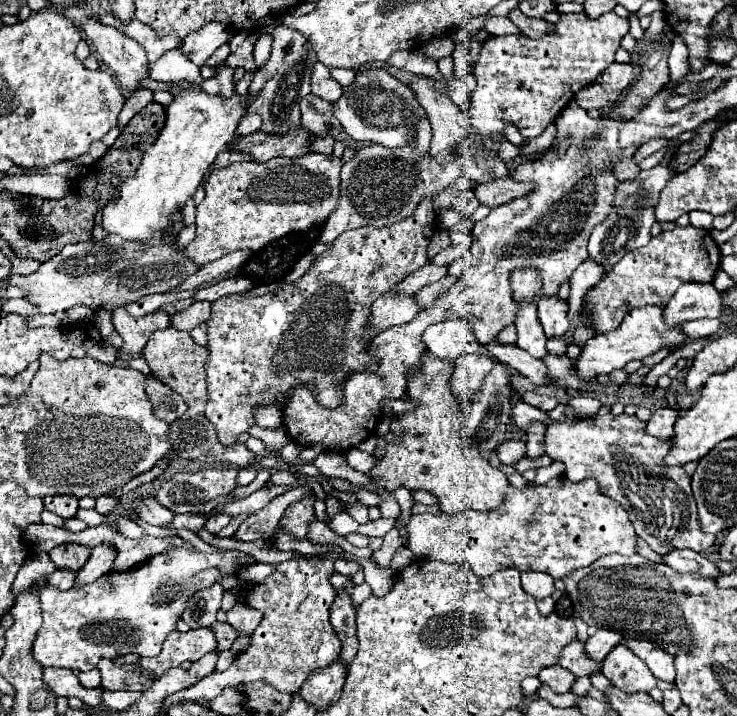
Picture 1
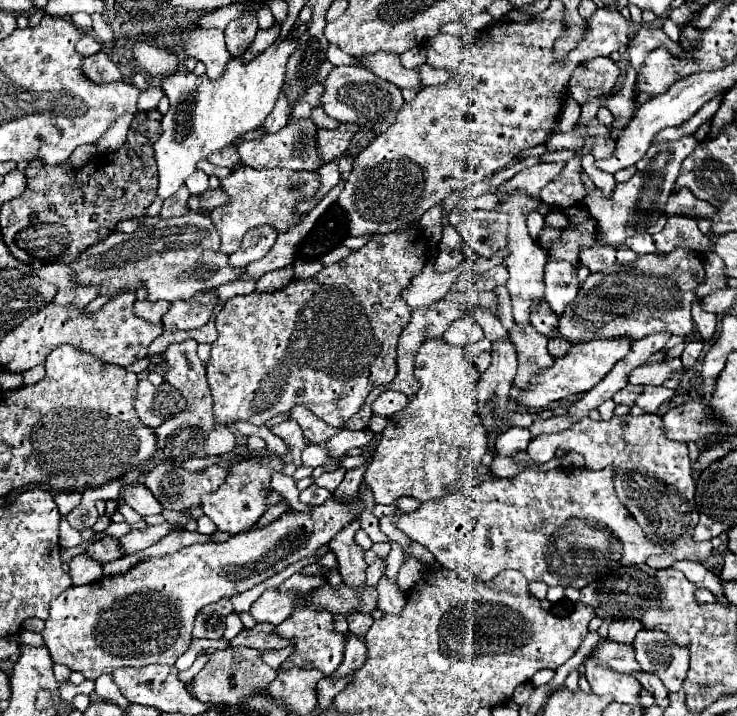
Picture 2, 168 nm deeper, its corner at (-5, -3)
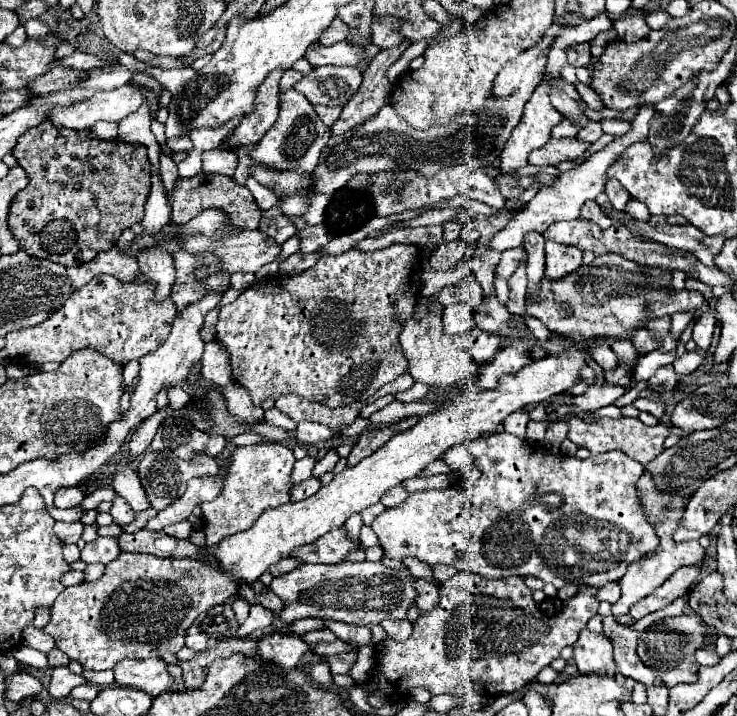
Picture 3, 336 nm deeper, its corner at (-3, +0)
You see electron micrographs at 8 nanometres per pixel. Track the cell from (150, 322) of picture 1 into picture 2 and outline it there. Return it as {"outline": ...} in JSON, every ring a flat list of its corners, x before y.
{"outline":[[138,292,138,302,134,306,134,312,148,322,160,322,162,316,166,314,168,306,170,304,166,304,166,302,148,302,146,292]]}

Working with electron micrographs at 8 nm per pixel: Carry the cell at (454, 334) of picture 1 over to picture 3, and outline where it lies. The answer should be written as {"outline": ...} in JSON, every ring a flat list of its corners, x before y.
{"outline":[[466,303,448,305,448,307,444,307,442,323,444,323,444,333,446,333,446,335,466,333,466,331,470,331,470,329,474,327,472,309,470,309]]}

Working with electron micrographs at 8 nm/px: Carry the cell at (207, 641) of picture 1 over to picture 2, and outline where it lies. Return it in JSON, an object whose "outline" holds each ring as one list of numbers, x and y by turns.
{"outline":[[232,612,230,618,226,620,226,632,224,632,224,638,226,638,226,640,232,640,232,638,238,636,238,632,242,632,242,630,244,630,242,620,238,618,236,612]]}

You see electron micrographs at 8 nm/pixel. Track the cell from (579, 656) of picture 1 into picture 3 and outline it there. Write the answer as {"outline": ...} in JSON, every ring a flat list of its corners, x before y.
{"outline":[[612,615,603,617,602,622,603,633,611,634,607,637,613,645,613,657,614,661,616,661,616,667,620,669,620,673,626,675,626,677,632,677,634,681,640,681,642,685,662,685,660,677,656,677,652,673,652,669,648,669,640,661,640,657,636,655,638,633,622,631,622,627,616,623]]}

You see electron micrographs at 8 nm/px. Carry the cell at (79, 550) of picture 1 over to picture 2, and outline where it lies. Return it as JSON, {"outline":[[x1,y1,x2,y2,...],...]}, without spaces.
{"outline":[[104,536,102,540,90,544,90,548,86,550,86,554,92,556,94,560,102,562,102,564,106,564,106,562,110,562,110,560,118,560,118,558,124,556,124,552,122,552,118,540,116,540,116,538,108,538,108,536]]}

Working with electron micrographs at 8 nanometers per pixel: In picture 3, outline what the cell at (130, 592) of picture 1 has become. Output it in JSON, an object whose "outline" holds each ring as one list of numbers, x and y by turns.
{"outline":[[572,345,562,355,550,355,550,357,536,359,536,361,532,361,532,365,526,365,518,373,510,373,492,391,476,391,476,393,466,393,466,395,456,397,454,401,450,401,442,409,438,409,436,413,422,417,410,431,392,437,386,445,382,445,370,457,362,459,358,465,346,467,342,473,334,475,334,479,328,485,324,485,318,493,314,493,312,497,298,501,298,503,286,503,282,507,266,509,248,531,230,535,224,541,220,541,218,545,204,547,206,553,216,559,214,565,210,561,190,559,190,557,188,559,186,557,184,559,180,559,180,557,166,559,166,557,156,557,156,555,120,553,120,557,116,561,106,565,106,573,98,581,92,581,92,583,84,581,80,585,66,587,54,601,54,605,50,609,50,623,42,631,46,635,52,635,56,641,56,647,60,651,64,651,72,661,78,661,84,669,94,669,94,671,112,669,116,663,120,663,124,659,164,657,166,653,176,655,184,647,184,635,186,635,186,629,192,625,192,621,206,609,210,609,214,605,222,605,222,603,226,603,228,597,236,595,240,581,252,583,252,581,260,579,260,575,266,569,270,569,278,561,290,557,292,551,296,551,298,547,310,545,312,541,326,535,328,531,342,527,350,515,360,513,362,509,366,509,370,505,376,505,388,489,402,483,404,479,416,477,428,463,436,461,452,445,470,443,476,437,480,437,482,433,494,433,496,427,510,413,514,413,518,409,526,409,528,405,544,403,544,401,548,401,550,395,558,395,562,391,572,389,574,385,578,385,582,381,580,369,586,367,586,359,590,359,590,349]]}

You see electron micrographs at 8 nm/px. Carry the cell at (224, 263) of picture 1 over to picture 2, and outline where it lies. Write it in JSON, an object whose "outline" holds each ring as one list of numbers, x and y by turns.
{"outline":[[270,226,252,228,250,232,246,232,240,248,230,256,230,264,236,268,242,268,254,260,264,258,270,252,270,248,274,246,276,238,278,238,278,232,274,232,274,228]]}

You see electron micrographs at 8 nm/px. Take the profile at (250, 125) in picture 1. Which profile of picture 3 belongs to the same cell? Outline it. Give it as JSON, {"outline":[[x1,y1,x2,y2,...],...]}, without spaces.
{"outline":[[294,69,284,71,284,75,282,75,282,79,280,79,280,91,282,91,282,89,292,89,300,79,302,79,302,73,300,73,300,71,294,71]]}

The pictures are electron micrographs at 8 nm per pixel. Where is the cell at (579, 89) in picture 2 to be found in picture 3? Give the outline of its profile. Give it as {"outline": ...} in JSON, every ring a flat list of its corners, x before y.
{"outline":[[580,43,568,49,568,63,572,67,590,67,592,63,592,53,590,53,590,45,588,43]]}

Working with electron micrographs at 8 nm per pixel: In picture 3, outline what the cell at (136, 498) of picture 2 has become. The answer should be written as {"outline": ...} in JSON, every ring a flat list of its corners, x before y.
{"outline":[[122,461,116,463,116,471,112,477,112,487,114,491,126,499,126,503,134,509,134,511,144,511,150,509,150,501,146,497,146,491,138,479,138,473,132,469,130,461]]}

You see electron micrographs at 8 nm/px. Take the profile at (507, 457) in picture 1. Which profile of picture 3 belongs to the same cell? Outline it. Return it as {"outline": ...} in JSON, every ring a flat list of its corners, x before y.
{"outline":[[520,411,508,417,508,421,504,421,502,425,504,425,504,431,516,435,518,439,526,439,526,423,528,423,528,413]]}

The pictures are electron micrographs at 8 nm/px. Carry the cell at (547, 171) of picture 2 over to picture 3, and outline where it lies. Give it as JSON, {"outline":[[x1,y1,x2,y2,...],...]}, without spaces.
{"outline":[[550,139,544,147,530,153,528,163,534,167,548,167,548,165,560,165,564,161,572,161,580,157,586,151,586,143,580,143,578,139]]}

